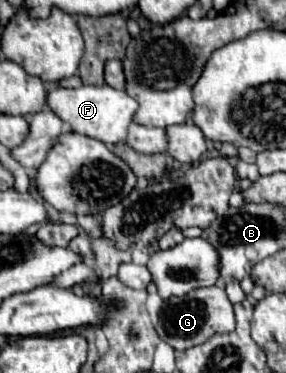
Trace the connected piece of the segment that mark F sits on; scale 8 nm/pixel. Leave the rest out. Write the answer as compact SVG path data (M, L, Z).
M82 85L78 89L66 89L66 87L52 87L46 97L46 105L78 135L86 135L92 139L98 139L102 143L122 143L128 125L132 123L132 117L136 113L136 101L126 95L126 91L112 89L110 85L102 87L88 87Z

